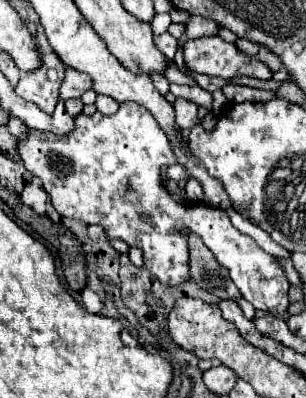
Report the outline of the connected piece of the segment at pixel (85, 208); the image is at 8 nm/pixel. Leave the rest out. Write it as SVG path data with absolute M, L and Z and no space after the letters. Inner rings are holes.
M133 102L121 104L119 112L113 116L105 116L95 112L93 116L77 116L75 130L69 136L55 136L49 132L29 130L27 138L19 140L19 156L25 168L41 180L45 192L51 196L55 210L65 218L77 218L85 224L101 224L107 232L109 240L125 240L129 246L137 246L145 254L145 268L163 284L177 286L189 280L189 248L187 236L189 232L199 234L205 246L215 254L217 262L231 272L231 280L239 288L241 296L253 304L255 310L263 310L269 314L285 314L289 308L289 280L281 264L271 256L265 254L253 242L253 238L241 234L229 220L225 210L205 206L203 202L197 204L179 204L175 202L169 192L159 184L159 172L163 164L175 164L175 154L169 146L165 132L159 128L155 118L143 108Z

